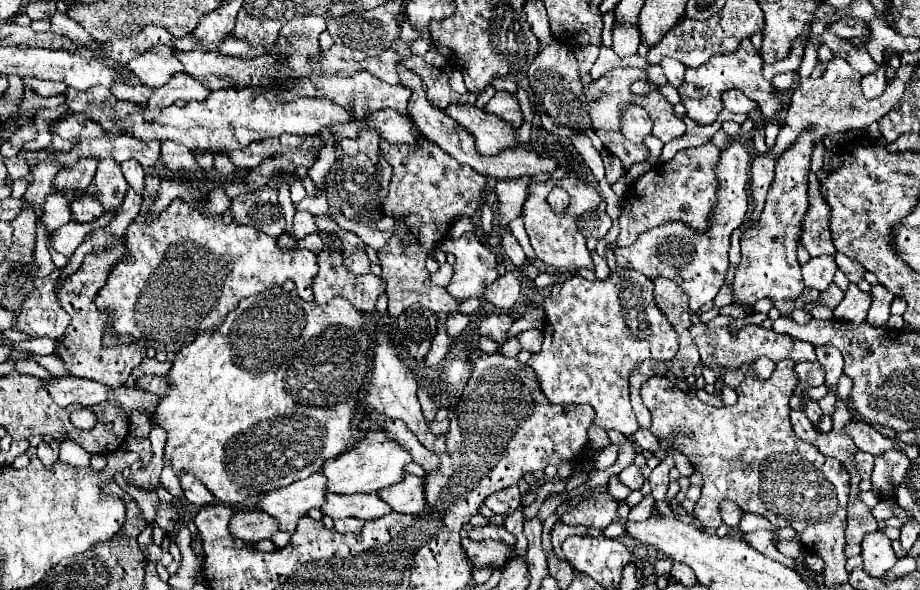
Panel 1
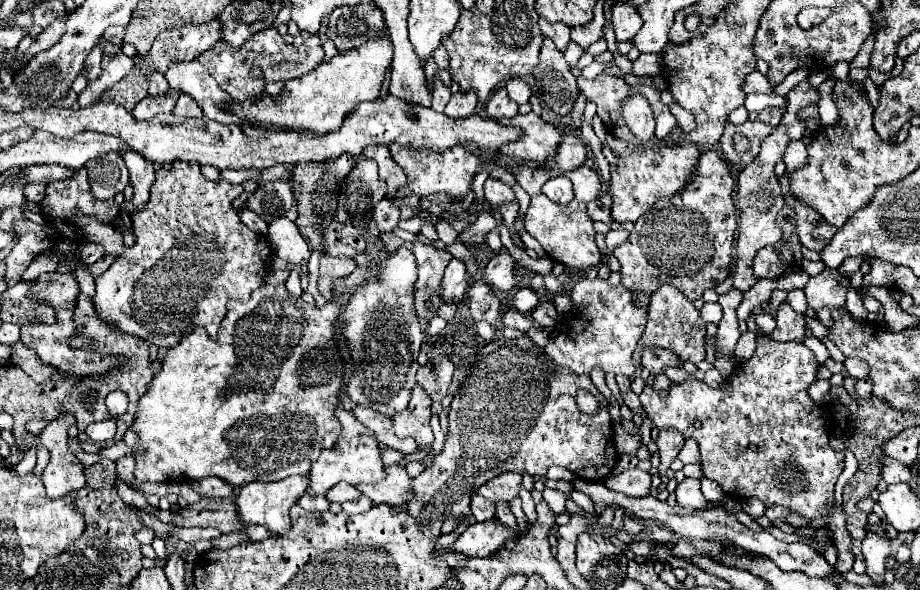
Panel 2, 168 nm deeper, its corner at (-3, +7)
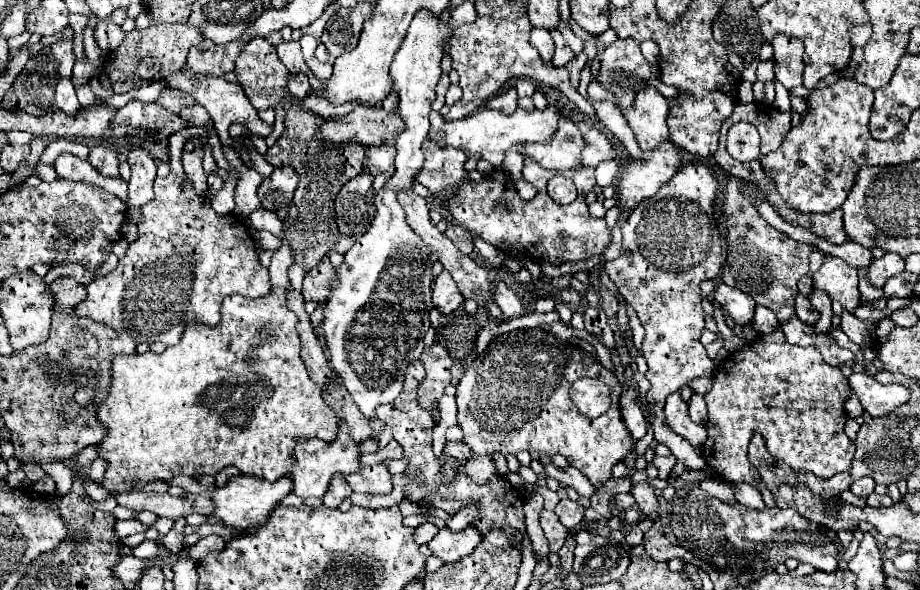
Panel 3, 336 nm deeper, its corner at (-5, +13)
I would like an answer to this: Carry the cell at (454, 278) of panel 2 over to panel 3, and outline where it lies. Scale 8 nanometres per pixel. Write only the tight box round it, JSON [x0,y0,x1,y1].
[432,272,464,314]

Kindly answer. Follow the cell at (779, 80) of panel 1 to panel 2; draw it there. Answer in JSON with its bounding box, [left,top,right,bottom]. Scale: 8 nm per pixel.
[742,72,774,94]

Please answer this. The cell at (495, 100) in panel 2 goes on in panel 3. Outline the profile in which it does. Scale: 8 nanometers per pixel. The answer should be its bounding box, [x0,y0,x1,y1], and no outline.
[486,88,518,114]

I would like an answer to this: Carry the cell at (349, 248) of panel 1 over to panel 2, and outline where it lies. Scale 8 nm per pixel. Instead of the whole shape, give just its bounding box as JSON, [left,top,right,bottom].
[318,254,358,298]

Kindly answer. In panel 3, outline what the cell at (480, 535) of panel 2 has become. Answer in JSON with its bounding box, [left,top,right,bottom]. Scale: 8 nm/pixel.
[428,526,482,564]

